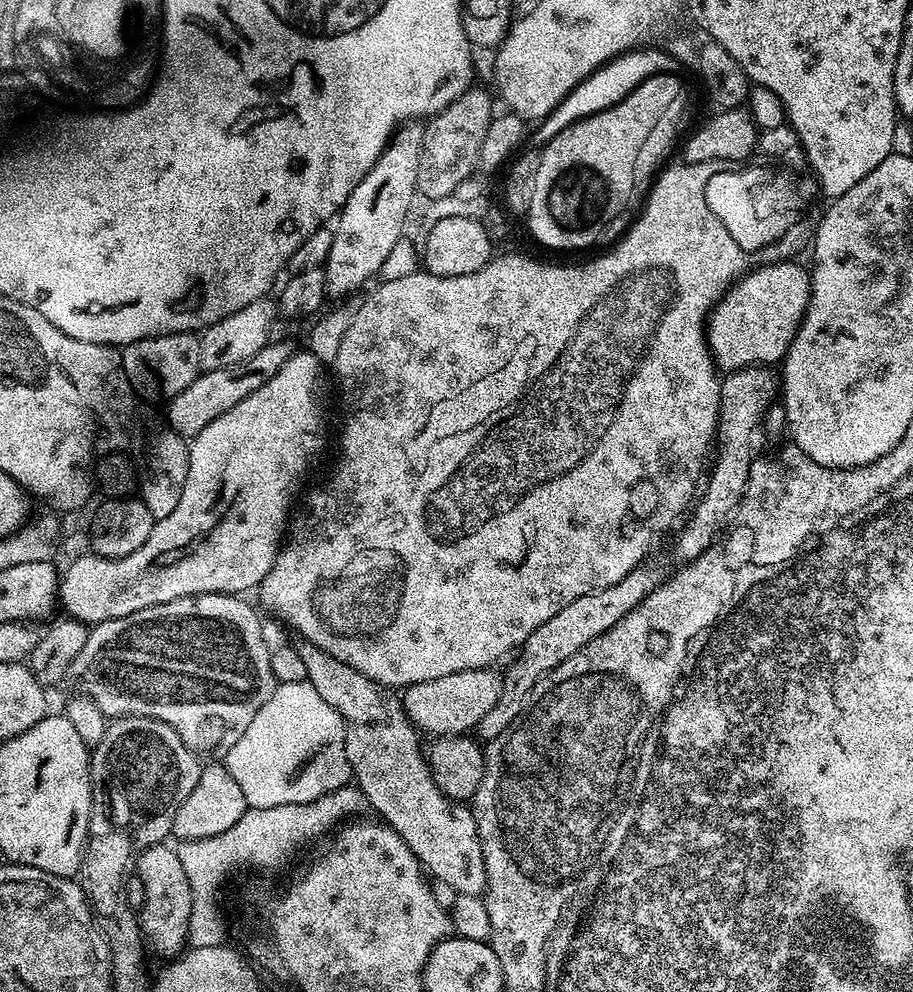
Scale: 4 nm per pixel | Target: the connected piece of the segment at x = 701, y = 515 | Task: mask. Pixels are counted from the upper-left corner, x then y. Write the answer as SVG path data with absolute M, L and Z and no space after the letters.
M768 366L739 368L736 372L727 373L720 381L720 413L716 419L714 437L716 465L712 473L711 468L707 473L706 483L687 517L688 525L676 540L676 552L681 556L681 561L687 562L701 556L711 544L716 543L744 496L754 459L752 431L761 427L765 412L772 407L782 388L781 377L777 373L775 376L772 371Z

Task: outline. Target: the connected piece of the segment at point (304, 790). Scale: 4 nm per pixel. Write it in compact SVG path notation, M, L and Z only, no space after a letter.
M299 679L292 680L289 684L284 684L284 682L277 683L272 690L272 696L264 703L262 710L258 710L258 714L254 714L250 726L246 726L246 730L238 738L238 742L234 742L223 753L222 763L225 768L230 770L234 782L238 782L238 786L242 786L242 794L246 798L249 808L276 807L287 803L310 803L314 802L315 799L322 798L328 792L336 791L349 783L350 769L346 758L346 750L344 749L344 734L346 731L344 720L338 714L338 710L334 710L329 704L322 702L322 694L318 694L318 690L314 690L314 686L308 683L307 679Z

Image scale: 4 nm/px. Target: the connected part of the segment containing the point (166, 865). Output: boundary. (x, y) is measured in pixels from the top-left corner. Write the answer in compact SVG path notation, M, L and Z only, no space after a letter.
M161 842L139 853L135 871L144 887L144 909L139 909L140 931L144 939L160 956L176 958L185 951L190 930L192 896L189 879L179 862L176 848Z

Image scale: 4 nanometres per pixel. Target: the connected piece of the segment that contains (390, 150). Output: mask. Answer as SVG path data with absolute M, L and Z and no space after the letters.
M420 122L403 125L384 149L383 156L366 174L366 178L358 182L340 209L334 224L328 263L323 265L329 297L348 296L358 291L371 276L379 277L390 250L405 235L404 223L412 212L412 203L418 200L416 183L424 129L425 125Z

